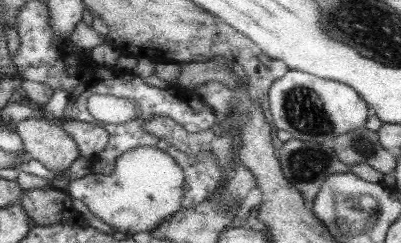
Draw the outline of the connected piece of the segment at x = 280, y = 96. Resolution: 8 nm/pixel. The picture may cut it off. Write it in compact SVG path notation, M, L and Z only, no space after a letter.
M290 69L272 82L268 103L274 125L288 131L294 139L305 142L330 144L342 134L364 127L368 117L368 103L355 88L340 81Z

